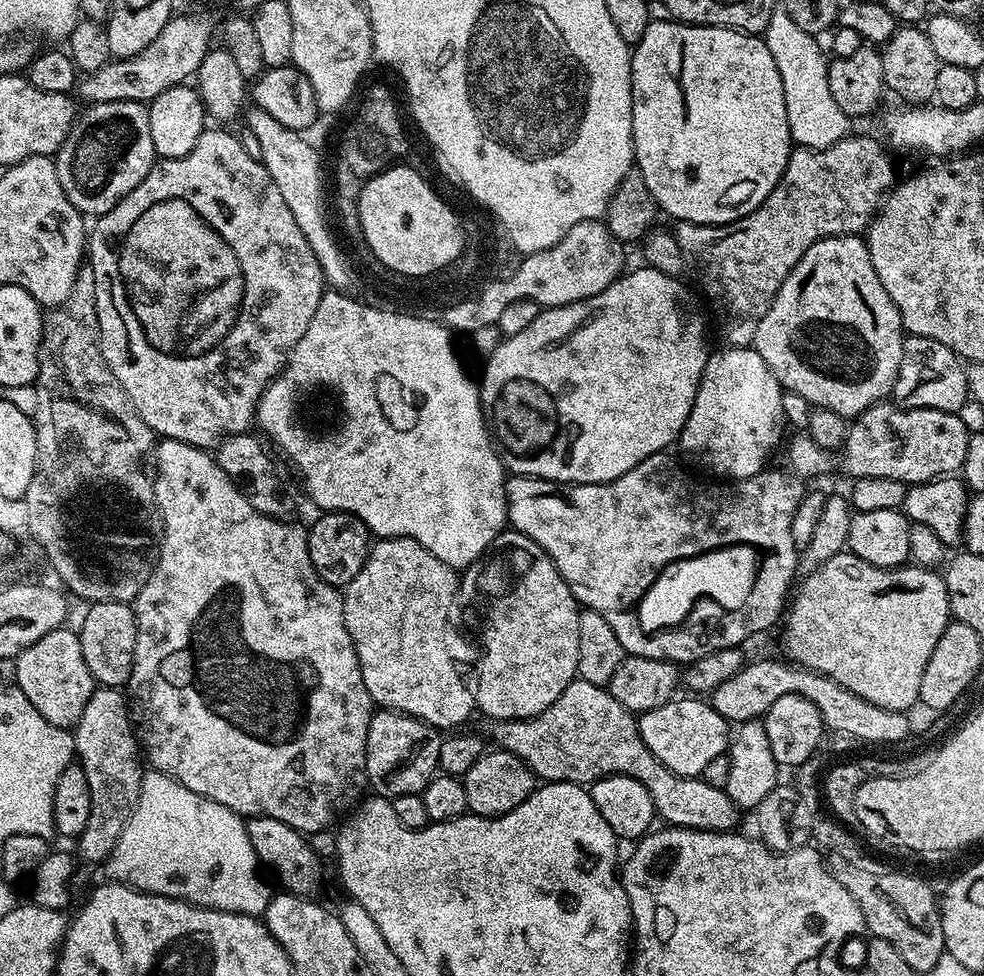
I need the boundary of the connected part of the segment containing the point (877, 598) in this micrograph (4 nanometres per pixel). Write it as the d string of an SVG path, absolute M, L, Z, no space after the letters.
M845 550L834 554L834 558L830 558L830 562L818 566L818 570L807 573L803 579L804 582L801 584L800 590L797 594L795 591L790 607L786 612L788 625L784 628L785 653L783 652L783 655L791 663L800 665L801 668L809 668L834 682L838 682L838 686L850 690L850 694L858 694L858 698L866 698L866 702L874 702L874 706L882 706L882 710L907 713L908 708L917 707L920 691L922 690L922 674L926 674L926 662L930 662L930 654L934 654L934 646L938 646L938 638L942 638L942 634L952 616L950 598L948 597L943 575L931 568L918 568L915 566L901 566L899 568L870 566L870 562L862 562L862 558L858 558L853 552Z

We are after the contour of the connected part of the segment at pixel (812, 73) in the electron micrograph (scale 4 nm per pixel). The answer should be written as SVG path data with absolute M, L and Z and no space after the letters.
M779 6L770 14L770 22L762 33L762 39L774 57L774 66L778 66L778 74L782 78L782 94L786 94L786 118L790 122L793 143L802 148L818 150L828 148L849 135L850 117L840 109L838 102L834 102L834 94L830 93L828 81L830 60L826 52L824 57L824 52L816 41L819 39L813 33L802 30L802 26L798 26L798 22L794 22L794 18L790 18L790 14L786 14L786 10Z

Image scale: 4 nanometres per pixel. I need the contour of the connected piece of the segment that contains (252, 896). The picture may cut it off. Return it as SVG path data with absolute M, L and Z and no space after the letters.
M155 770L145 771L138 806L130 822L126 822L116 849L106 861L106 867L109 881L130 884L140 892L153 892L159 896L184 900L187 904L197 904L199 908L241 912L257 918L263 917L274 895L273 885L268 885L260 877L262 865L242 817L210 798L202 798L202 794L194 794L194 790L186 790L182 782L167 776L165 772Z

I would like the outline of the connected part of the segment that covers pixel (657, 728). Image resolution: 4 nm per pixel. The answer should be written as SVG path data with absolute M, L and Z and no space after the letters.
M673 698L667 704L660 705L649 712L641 712L638 716L642 742L674 774L679 776L703 777L706 765L719 756L725 755L730 743L730 724L712 708L711 703L700 698L680 700Z

